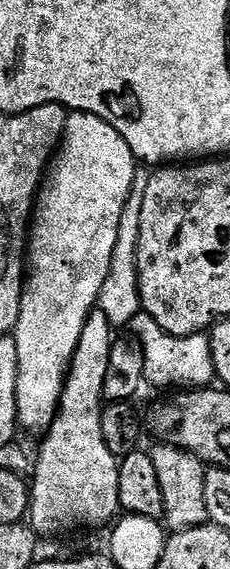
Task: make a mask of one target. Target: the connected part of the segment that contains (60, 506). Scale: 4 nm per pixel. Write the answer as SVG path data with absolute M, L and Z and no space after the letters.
M100 308L94 309L87 324L83 326L83 336L79 338L73 364L65 378L61 406L49 426L37 462L35 458L27 518L42 539L57 538L60 534L69 534L72 530L83 529L84 526L108 527L121 510L121 467L111 448L107 448L101 427L101 411L105 402L104 380L115 341L113 333L115 327L107 316Z

